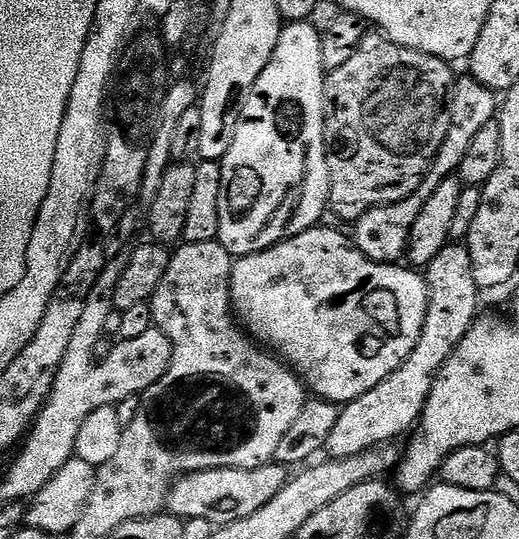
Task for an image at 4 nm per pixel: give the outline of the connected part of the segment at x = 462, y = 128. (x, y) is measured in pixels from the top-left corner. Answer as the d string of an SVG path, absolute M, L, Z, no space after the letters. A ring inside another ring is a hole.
M471 74L457 78L452 85L452 97L448 101L450 109L450 129L446 129L446 141L438 149L431 167L422 177L422 185L410 193L410 197L402 197L402 201L394 201L390 205L372 207L362 217L354 220L354 242L357 249L370 261L375 263L399 264L407 256L408 242L410 241L410 229L414 229L414 220L430 196L438 190L442 181L453 178L459 172L466 153L470 153L470 145L474 145L474 136L488 124L491 119L498 115L497 92L486 89L478 80L472 78Z

